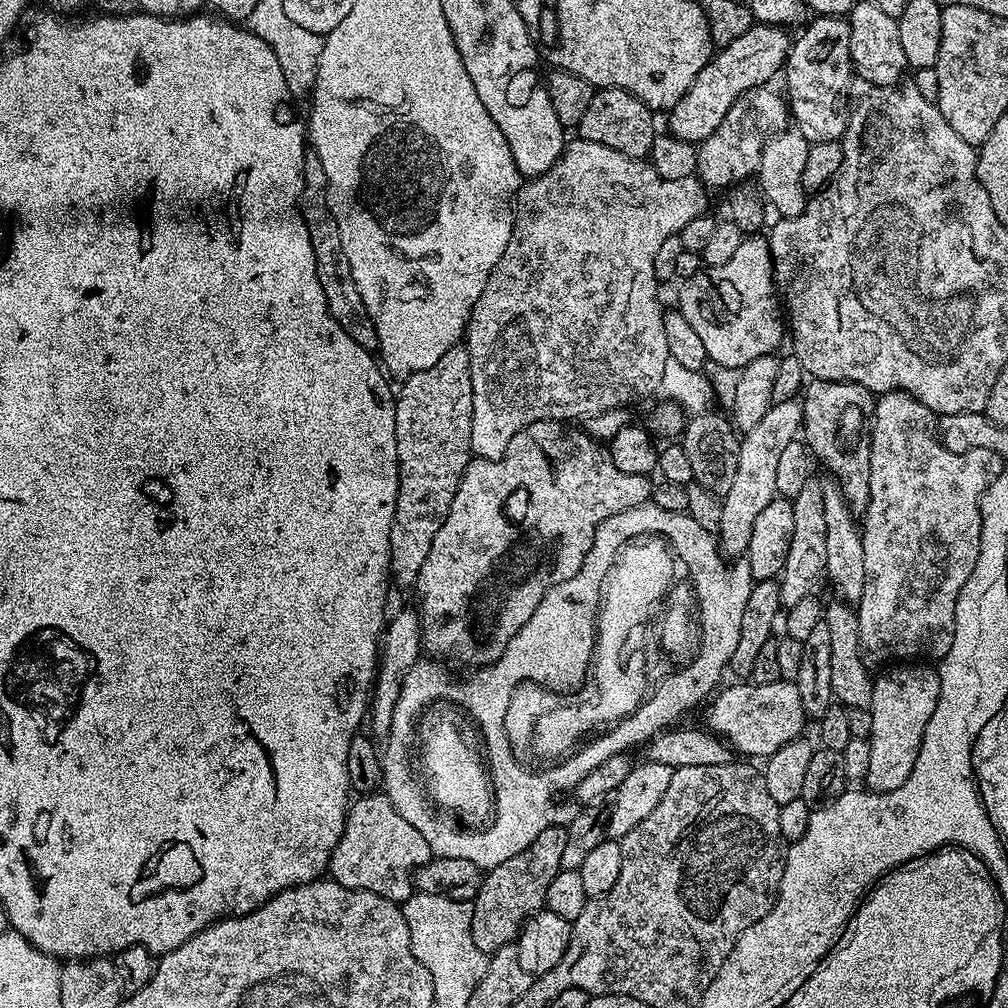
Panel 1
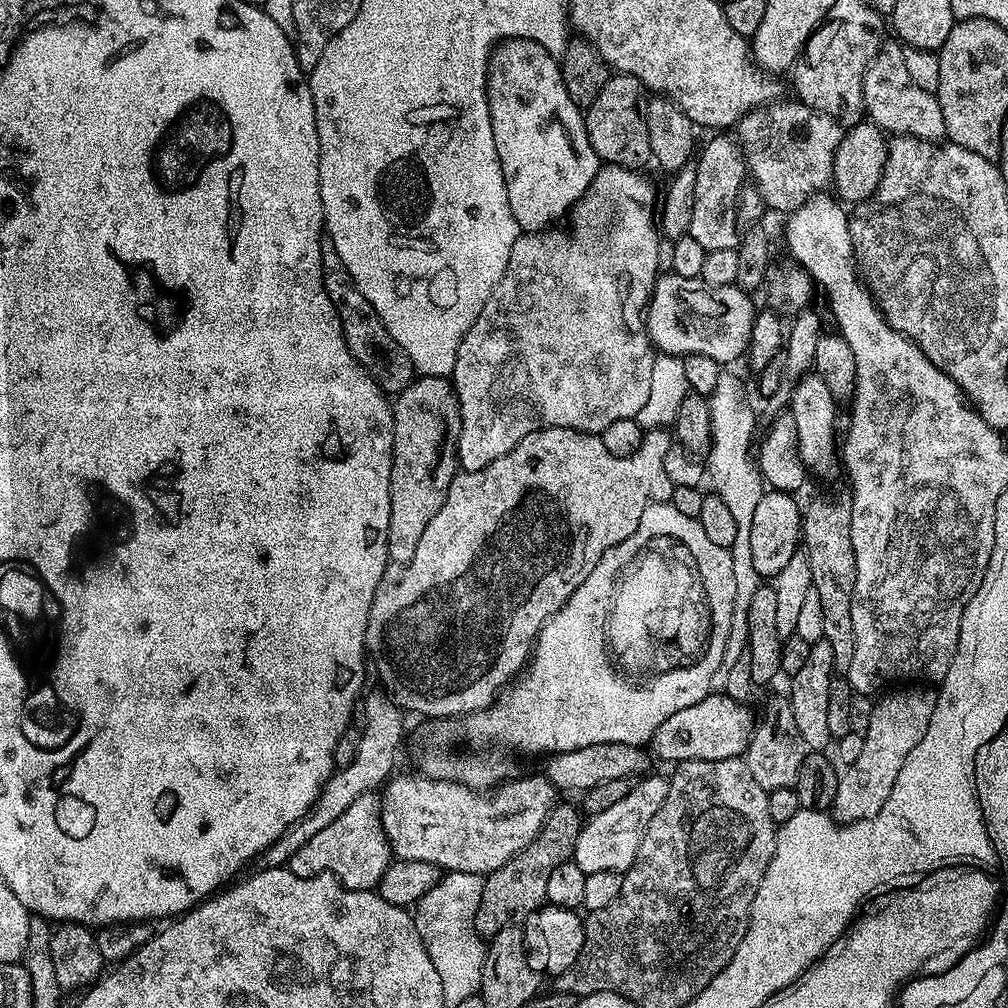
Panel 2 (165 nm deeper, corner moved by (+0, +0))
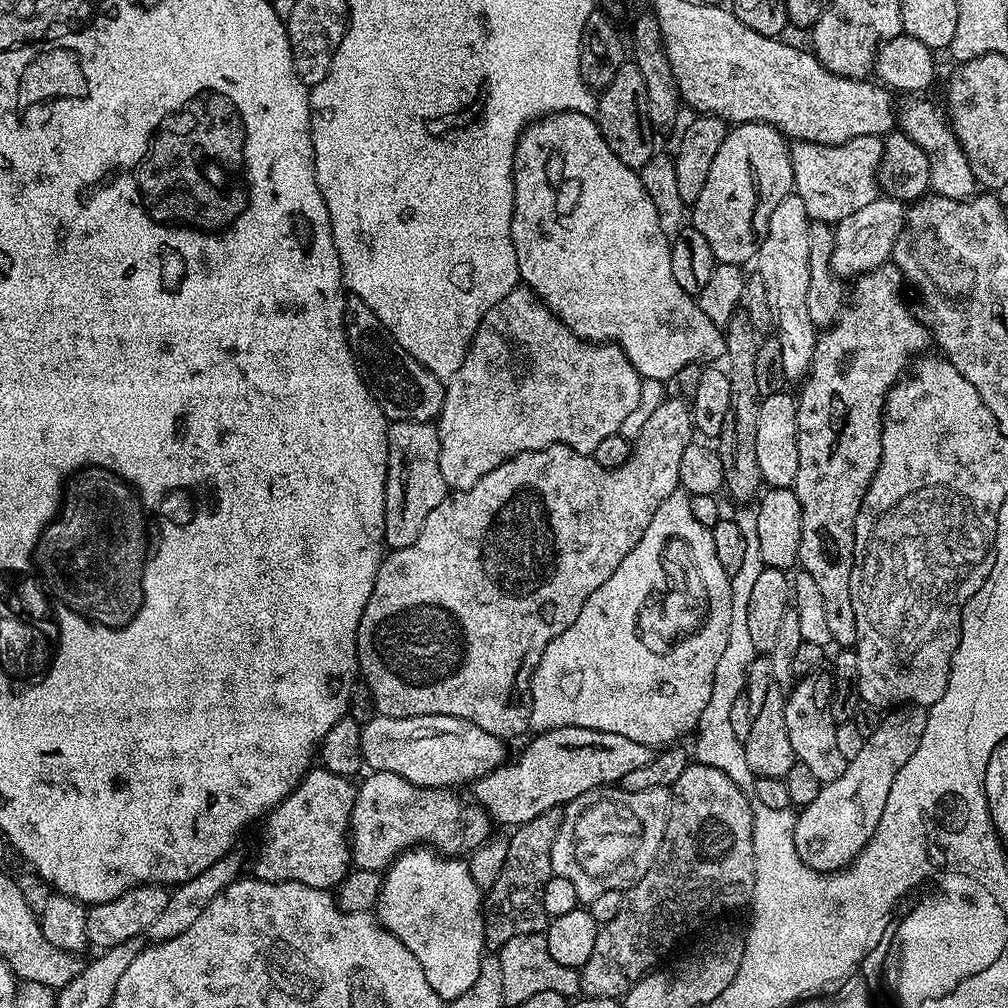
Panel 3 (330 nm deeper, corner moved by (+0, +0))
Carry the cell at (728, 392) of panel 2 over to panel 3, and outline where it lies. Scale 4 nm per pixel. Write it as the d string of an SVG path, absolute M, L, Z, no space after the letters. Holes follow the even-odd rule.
M742 508L738 511L740 512L738 514L735 513L734 519L746 541L746 555L744 555L744 561L742 561L742 566L739 568L738 574L730 577L732 581L730 630L726 634L726 650L722 650L722 658L718 658L718 666L714 666L714 682L710 690L710 702L706 702L706 707L702 710L702 718L698 718L698 722L696 723L696 733L694 736L694 739L696 739L696 756L694 752L694 758L699 764L709 764L718 770L722 770L733 782L744 786L750 780L748 766L744 763L744 742L739 741L737 735L734 734L729 713L733 707L734 700L745 691L748 682L748 666L755 662L758 655L754 650L754 641L750 639L750 630L746 627L746 606L750 606L750 593L754 590L758 574L762 574L765 566L762 562L762 554L758 551L758 520L756 509Z

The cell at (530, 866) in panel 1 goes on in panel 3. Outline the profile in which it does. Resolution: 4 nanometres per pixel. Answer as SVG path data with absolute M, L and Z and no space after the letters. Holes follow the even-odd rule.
M560 808L546 810L546 814L538 814L538 818L530 818L530 822L519 825L516 833L508 836L506 863L502 866L502 874L494 882L492 888L487 889L486 899L483 901L484 910L484 943L489 949L498 950L510 938L518 938L518 934L534 934L544 932L550 923L550 917L542 906L542 890L546 882L553 876L552 847L554 838L558 834L558 826L562 826L563 811Z

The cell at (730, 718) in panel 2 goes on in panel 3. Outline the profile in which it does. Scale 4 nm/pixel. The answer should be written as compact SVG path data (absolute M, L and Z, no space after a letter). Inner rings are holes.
M578 726L551 728L549 732L541 732L533 737L533 740L513 760L511 757L493 772L487 772L486 775L478 777L471 785L470 791L476 795L473 796L475 803L479 804L497 825L519 826L530 822L530 818L538 818L538 814L546 814L546 810L568 804L590 790L619 785L620 780L626 778L626 774L646 766L646 762L650 762L654 755L653 748L648 744L634 742L622 734Z

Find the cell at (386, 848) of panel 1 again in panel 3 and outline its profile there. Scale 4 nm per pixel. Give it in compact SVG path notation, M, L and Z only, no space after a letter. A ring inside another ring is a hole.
M322 766L309 768L300 785L268 813L264 845L256 860L255 879L266 882L302 882L335 889L350 871L350 825L357 785L349 777L330 774Z

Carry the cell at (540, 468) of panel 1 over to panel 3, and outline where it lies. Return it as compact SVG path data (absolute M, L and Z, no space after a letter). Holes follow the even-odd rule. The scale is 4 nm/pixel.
M666 398L646 418L646 426L636 435L632 446L632 453L628 461L617 468L603 468L590 455L583 456L565 444L546 446L542 450L523 452L490 470L486 478L482 478L472 488L465 492L453 491L445 496L444 501L434 510L430 510L430 518L426 518L426 526L422 526L422 534L418 534L418 542L405 548L389 551L380 561L380 569L374 578L374 590L370 590L370 598L366 602L366 610L362 610L362 618L356 635L356 663L359 675L368 683L372 691L372 700L376 703L375 711L381 716L390 718L410 718L422 714L446 714L454 718L462 718L466 722L474 722L474 726L482 726L490 734L501 738L520 736L524 731L529 731L532 722L532 694L530 685L532 675L550 642L574 618L578 618L578 610L618 570L622 558L638 546L646 526L650 526L650 518L662 506L670 494L680 488L678 478L678 465L682 463L682 454L688 444L694 440L694 425L692 423L692 409L689 401L684 398Z

